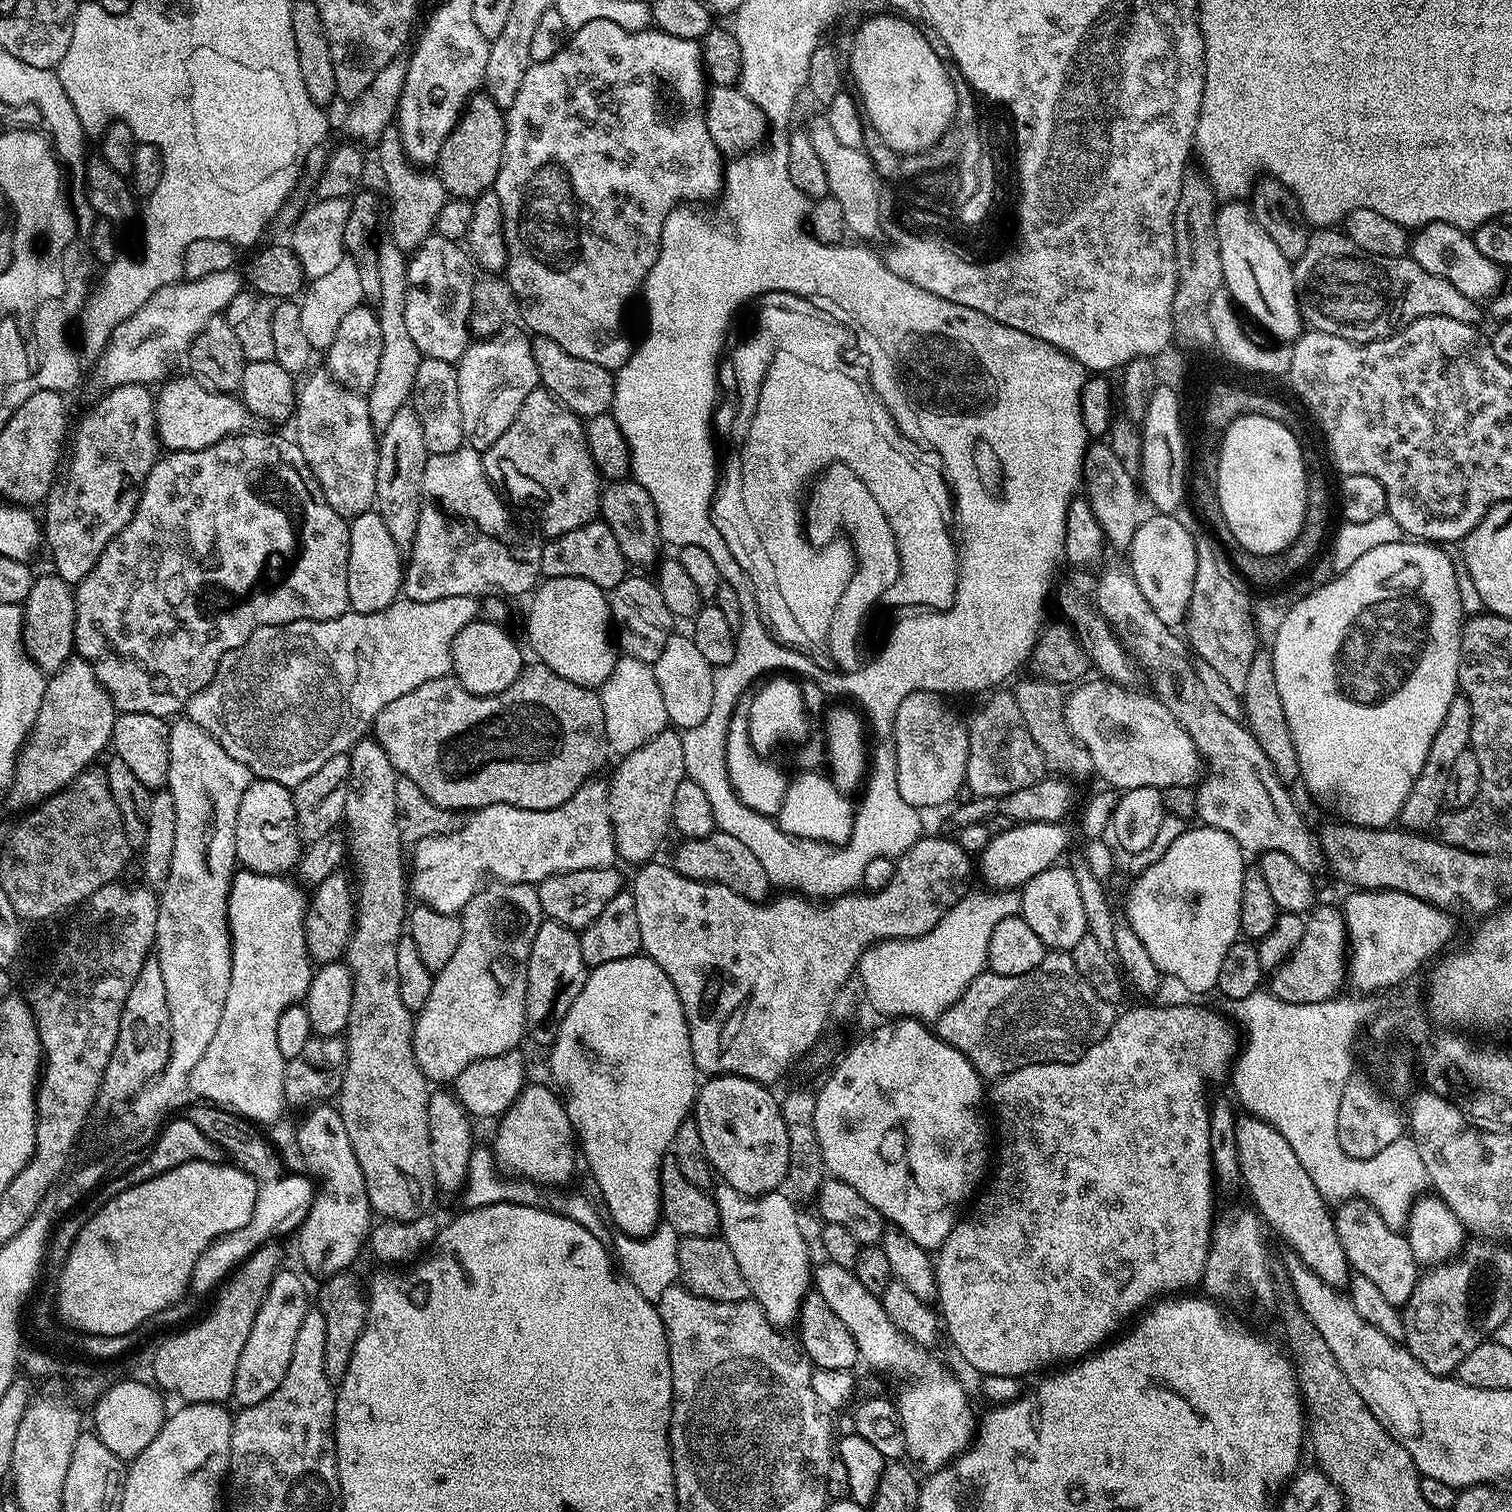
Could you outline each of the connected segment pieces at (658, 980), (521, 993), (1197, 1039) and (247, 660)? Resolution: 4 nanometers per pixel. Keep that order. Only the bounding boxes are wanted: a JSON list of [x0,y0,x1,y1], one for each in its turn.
[[548,954,698,1236],[412,883,546,1082],[934,1004,1238,1378],[186,596,482,790]]

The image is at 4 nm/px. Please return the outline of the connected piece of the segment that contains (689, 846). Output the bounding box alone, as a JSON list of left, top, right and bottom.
[670,830,770,902]

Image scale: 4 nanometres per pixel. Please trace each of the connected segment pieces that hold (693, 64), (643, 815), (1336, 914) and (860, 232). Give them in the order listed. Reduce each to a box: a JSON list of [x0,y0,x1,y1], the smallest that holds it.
[[494,19,726,370],[607,730,686,866],[1270,904,1350,1004],[806,115,882,242]]

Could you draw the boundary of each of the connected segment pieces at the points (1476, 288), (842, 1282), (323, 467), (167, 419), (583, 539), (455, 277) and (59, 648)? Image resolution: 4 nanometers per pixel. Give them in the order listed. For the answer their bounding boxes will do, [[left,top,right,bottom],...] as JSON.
[[1410,222,1505,302],[814,1262,978,1474],[294,366,378,518],[154,376,250,452],[540,518,630,590],[406,234,474,362],[22,574,76,674]]

